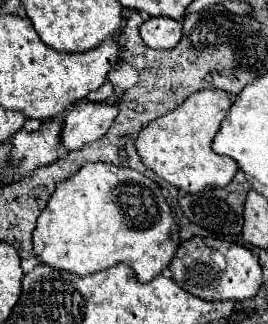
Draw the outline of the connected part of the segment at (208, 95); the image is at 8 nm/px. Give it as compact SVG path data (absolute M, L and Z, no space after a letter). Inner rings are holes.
M205 89L193 93L177 109L141 129L135 145L143 165L185 193L229 185L237 173L237 163L231 157L217 155L211 149L211 143L231 105L233 99L229 99L221 89Z

